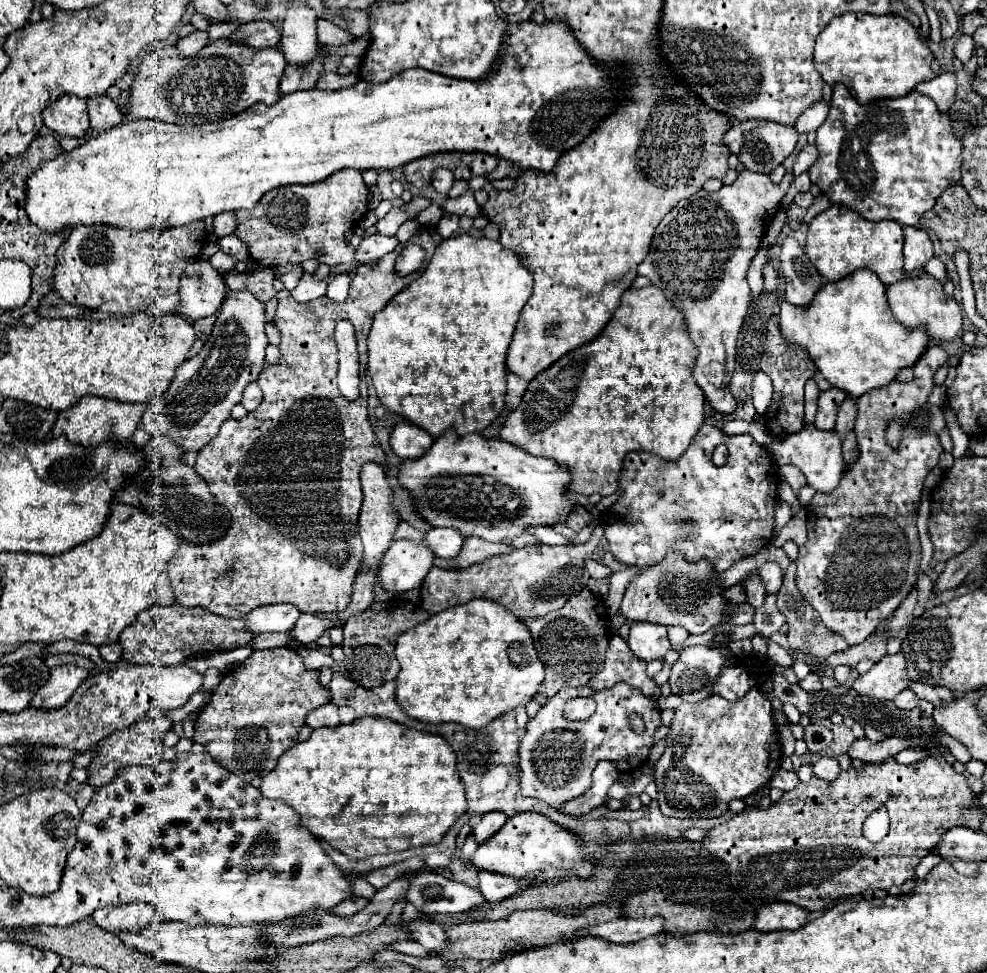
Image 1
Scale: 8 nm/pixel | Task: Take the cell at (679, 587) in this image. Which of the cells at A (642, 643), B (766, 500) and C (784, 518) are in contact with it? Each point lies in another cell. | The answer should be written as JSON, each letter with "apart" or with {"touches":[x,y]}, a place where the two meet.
{"A":{"touches":[648,622]},"B":{"touches":[685,559]},"C":"apart"}

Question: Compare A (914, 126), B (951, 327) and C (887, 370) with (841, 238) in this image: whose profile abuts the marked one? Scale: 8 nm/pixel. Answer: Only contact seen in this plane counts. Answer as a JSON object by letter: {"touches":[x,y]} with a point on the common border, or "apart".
{"A":{"touches":[865,217]},"B":{"touches":[896,282]},"C":{"touches":[856,270]}}

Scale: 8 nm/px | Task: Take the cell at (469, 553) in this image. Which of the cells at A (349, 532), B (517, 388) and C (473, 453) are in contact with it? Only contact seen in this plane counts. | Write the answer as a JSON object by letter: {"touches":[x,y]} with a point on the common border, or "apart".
{"A":"apart","B":"apart","C":{"touches":[488,540]}}

